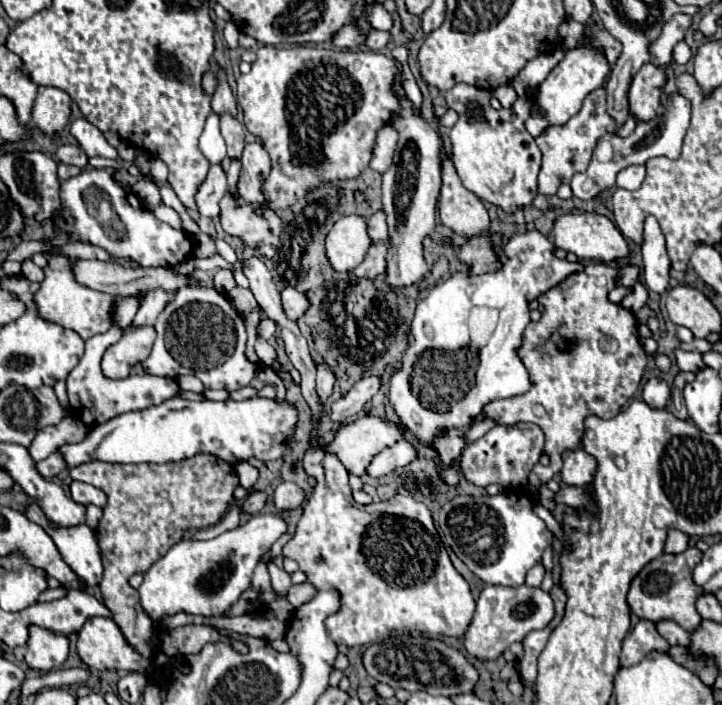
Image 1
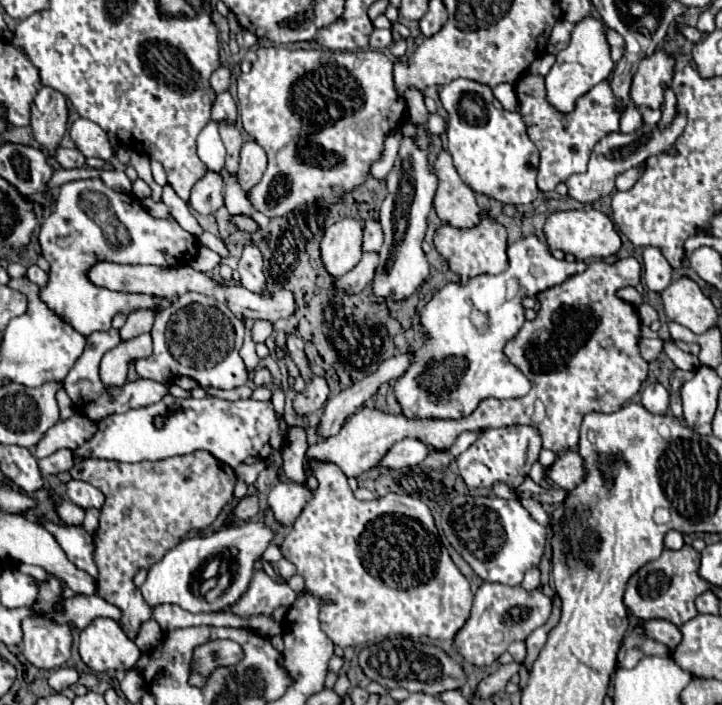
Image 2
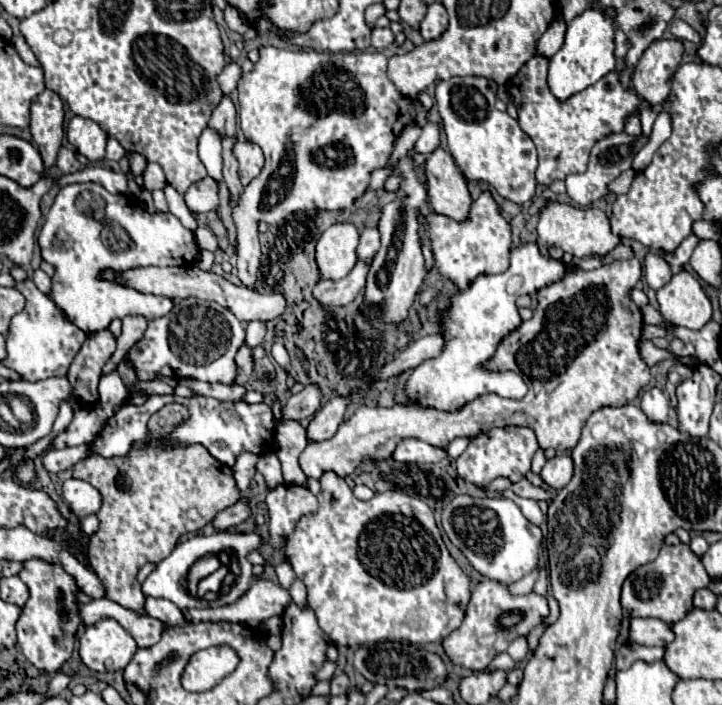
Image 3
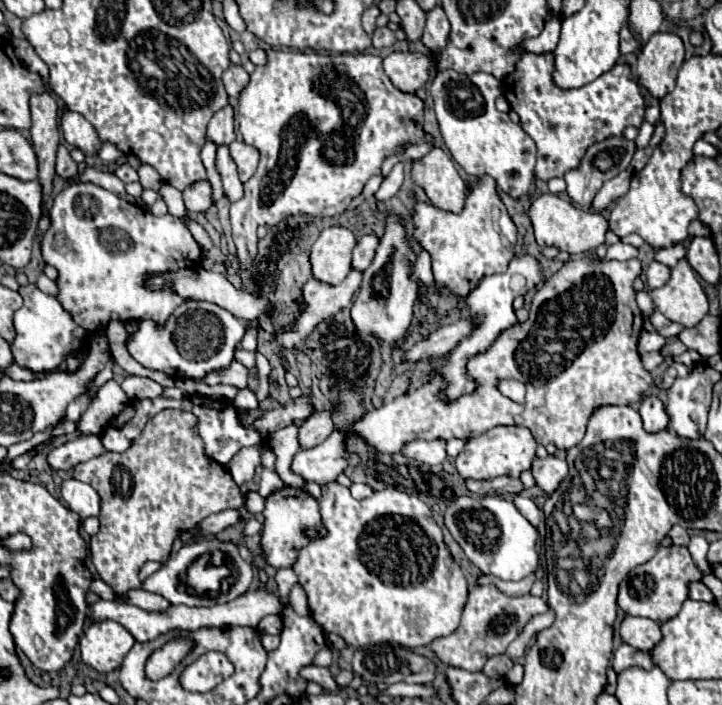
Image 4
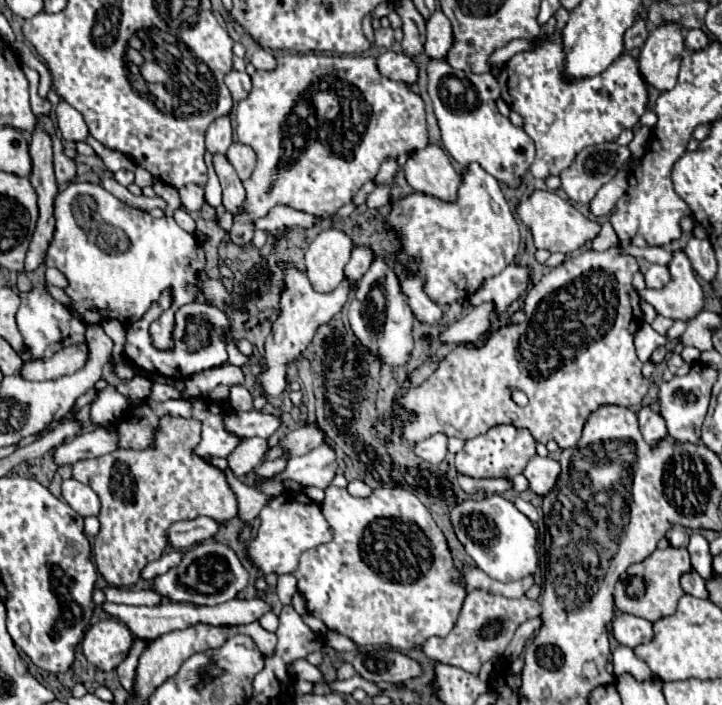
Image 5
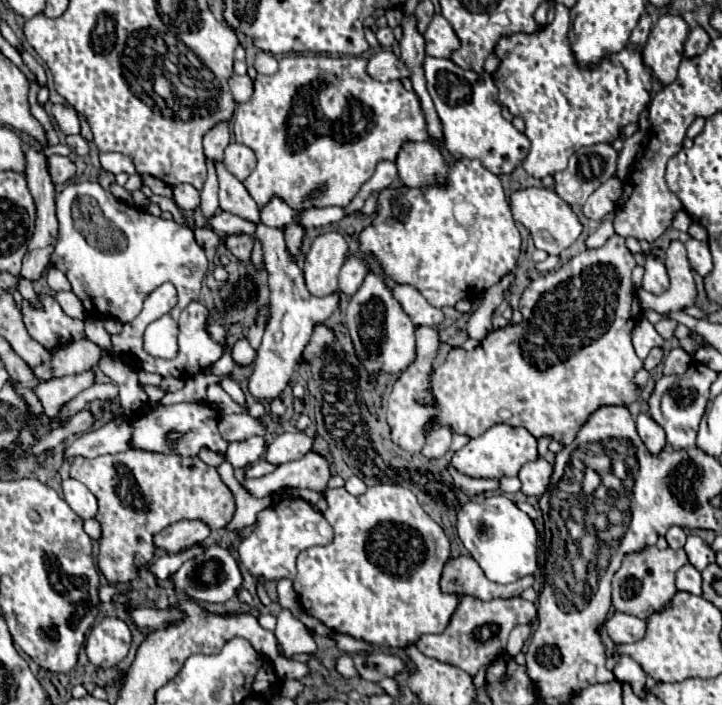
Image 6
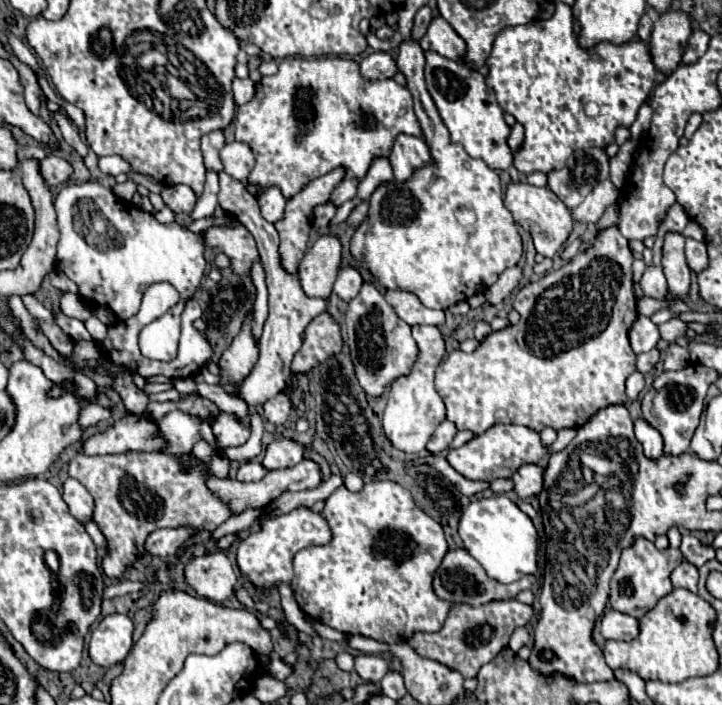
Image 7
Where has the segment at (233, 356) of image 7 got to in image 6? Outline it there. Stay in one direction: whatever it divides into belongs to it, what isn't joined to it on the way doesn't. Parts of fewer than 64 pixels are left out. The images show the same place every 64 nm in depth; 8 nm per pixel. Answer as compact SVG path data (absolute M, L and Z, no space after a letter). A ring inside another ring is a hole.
M238 340L234 346L232 346L232 356L238 364L250 364L256 356L256 350L252 350L252 346L248 344L248 340Z

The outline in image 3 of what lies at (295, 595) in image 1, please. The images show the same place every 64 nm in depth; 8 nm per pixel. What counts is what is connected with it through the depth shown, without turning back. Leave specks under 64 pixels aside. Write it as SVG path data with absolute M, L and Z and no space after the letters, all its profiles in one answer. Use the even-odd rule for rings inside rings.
M258 578L242 598L228 606L184 610L184 614L190 622L238 622L242 626L256 628L258 622L280 616L290 600L292 598L286 588L268 578Z

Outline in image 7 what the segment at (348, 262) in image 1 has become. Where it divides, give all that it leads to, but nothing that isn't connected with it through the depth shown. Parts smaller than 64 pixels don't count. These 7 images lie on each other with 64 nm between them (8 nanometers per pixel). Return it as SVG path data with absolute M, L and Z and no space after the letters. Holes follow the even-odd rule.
M320 236L314 246L304 254L298 266L302 290L314 298L328 298L332 294L342 262L342 244L336 236Z

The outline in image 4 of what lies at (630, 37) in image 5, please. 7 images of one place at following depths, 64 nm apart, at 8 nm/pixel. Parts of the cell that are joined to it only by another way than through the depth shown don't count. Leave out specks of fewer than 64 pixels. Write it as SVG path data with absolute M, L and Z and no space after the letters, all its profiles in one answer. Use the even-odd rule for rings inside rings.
M628 28L620 30L620 54L630 54L638 50L638 42L634 40L634 36L630 34Z

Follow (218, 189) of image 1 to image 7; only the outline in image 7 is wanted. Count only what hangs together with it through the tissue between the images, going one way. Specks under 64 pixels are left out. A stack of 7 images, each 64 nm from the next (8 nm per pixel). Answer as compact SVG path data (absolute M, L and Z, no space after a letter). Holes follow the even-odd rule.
M186 184L166 186L162 190L162 198L164 198L164 204L170 210L174 210L176 214L180 214L180 212L192 212L194 206L196 206L196 200L198 200L198 196L194 194L194 190L190 190L190 186L186 186Z

